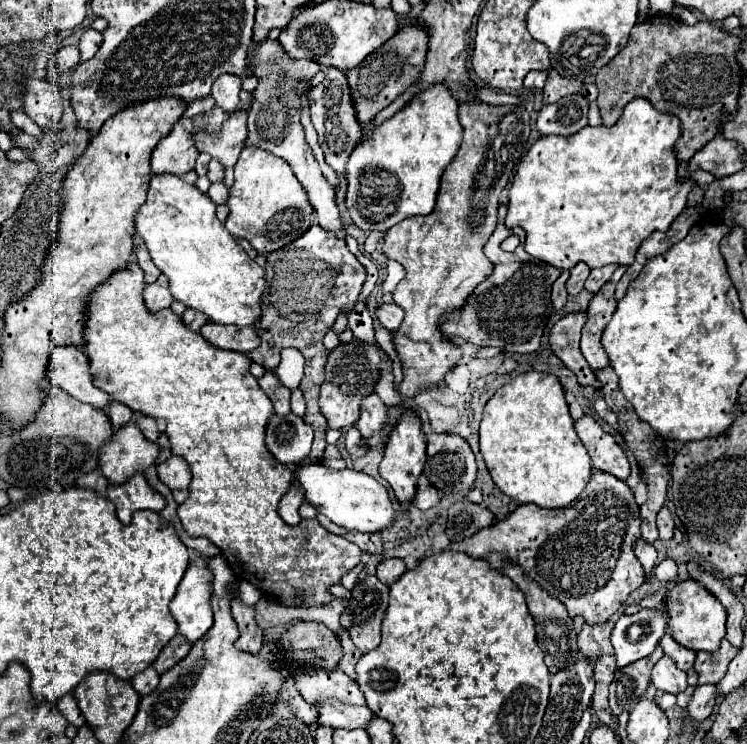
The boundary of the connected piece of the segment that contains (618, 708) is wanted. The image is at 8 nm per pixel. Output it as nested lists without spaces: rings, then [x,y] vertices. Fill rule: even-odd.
[[[657,648],[651,656],[637,660],[625,668],[617,668],[615,680],[609,688],[609,706],[615,716],[621,712],[629,712],[637,700],[641,700],[651,684],[651,668],[663,656],[663,650]]]

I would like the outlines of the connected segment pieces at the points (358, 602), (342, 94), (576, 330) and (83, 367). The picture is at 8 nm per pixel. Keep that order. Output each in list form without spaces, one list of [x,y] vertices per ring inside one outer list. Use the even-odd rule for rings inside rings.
[[[377,576],[357,580],[341,614],[341,626],[349,630],[353,644],[365,654],[381,642],[381,620],[387,608],[389,586],[379,582]]]
[[[327,68],[325,80],[319,86],[311,88],[309,100],[311,100],[311,122],[317,130],[319,144],[325,152],[325,160],[339,176],[345,176],[345,164],[355,148],[355,142],[363,136],[363,128],[357,124],[357,118],[353,112],[353,102],[351,102],[345,72],[337,68]]]
[[[573,312],[563,316],[551,330],[551,350],[561,358],[561,362],[577,376],[579,384],[583,386],[593,386],[601,388],[601,382],[595,378],[593,370],[589,368],[587,360],[583,358],[579,350],[579,338],[581,338],[581,328],[585,324],[587,316],[585,312]]]
[[[55,346],[49,360],[49,380],[75,400],[105,410],[111,404],[109,394],[93,384],[89,358],[75,346]]]

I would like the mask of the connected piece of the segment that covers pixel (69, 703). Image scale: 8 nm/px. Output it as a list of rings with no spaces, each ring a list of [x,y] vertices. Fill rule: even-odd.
[[[67,694],[67,696],[63,696],[61,700],[59,700],[59,710],[61,710],[61,714],[75,726],[75,728],[81,728],[81,724],[85,724],[85,718],[83,718],[83,714],[79,712],[79,708],[77,708],[77,702],[75,702],[75,698],[71,696],[71,694]]]

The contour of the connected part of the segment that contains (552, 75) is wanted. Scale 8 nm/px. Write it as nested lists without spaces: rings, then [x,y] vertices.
[[[555,68],[548,71],[547,82],[545,82],[545,90],[543,90],[543,104],[551,104],[557,102],[559,98],[563,98],[565,94],[575,94],[581,90],[581,82],[579,80],[569,80],[565,76],[561,76]]]

